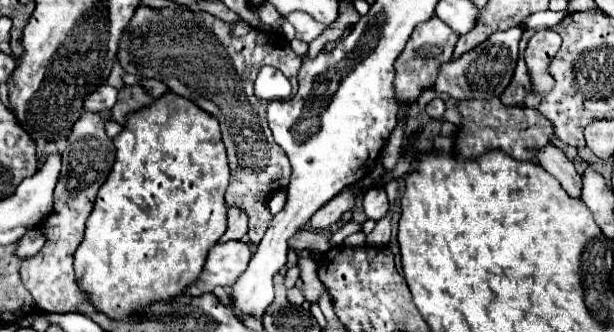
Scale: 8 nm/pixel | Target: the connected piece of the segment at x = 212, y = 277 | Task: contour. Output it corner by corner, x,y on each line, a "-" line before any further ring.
227,242
215,244
209,250
207,262
201,274
193,284
187,286
191,296
201,296
205,292
213,292
215,286
233,286
239,274
245,272
251,260
251,246
245,242

